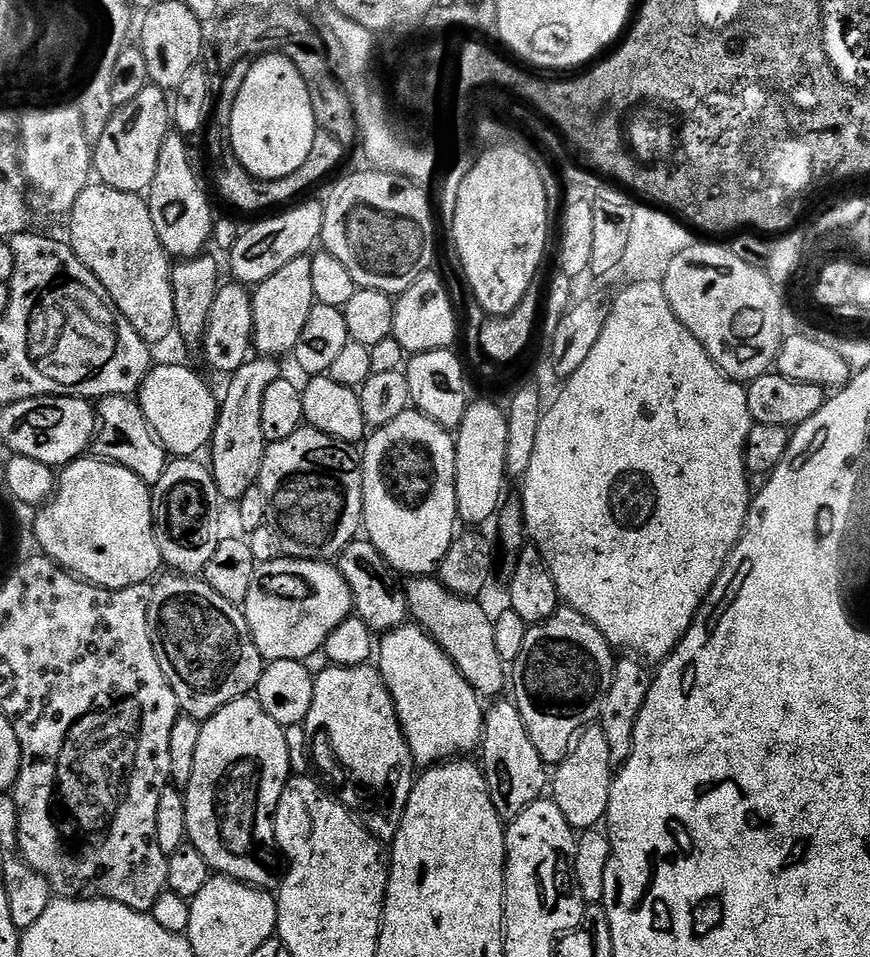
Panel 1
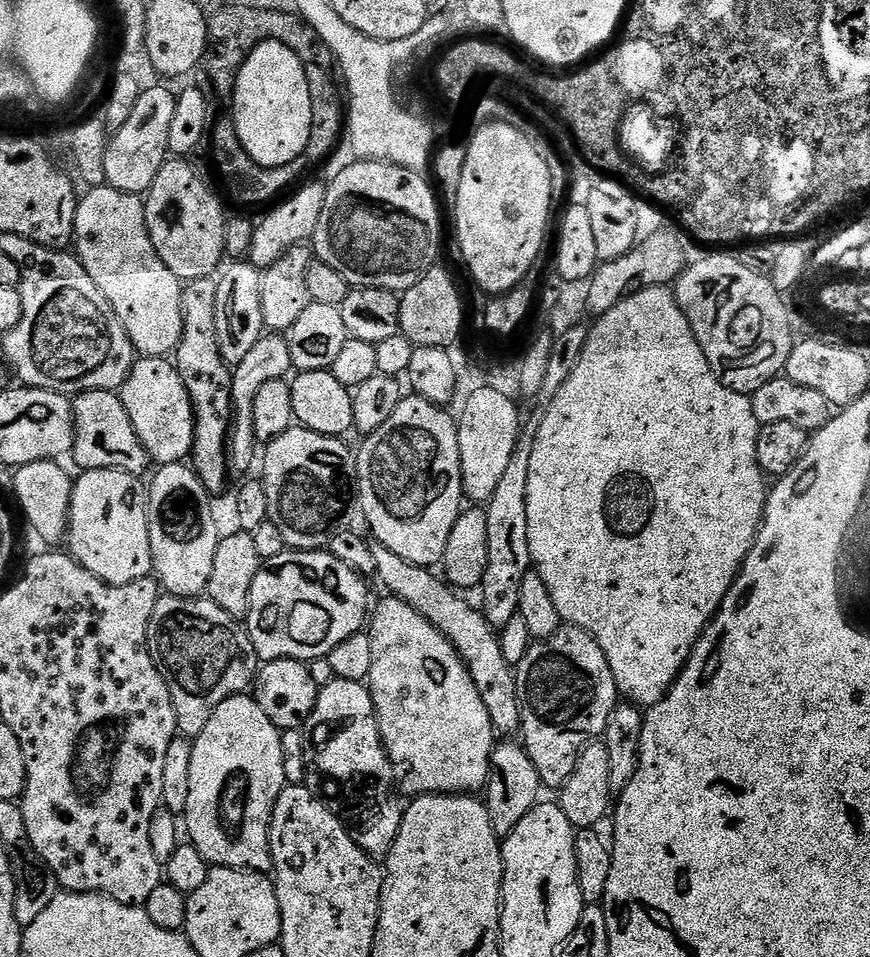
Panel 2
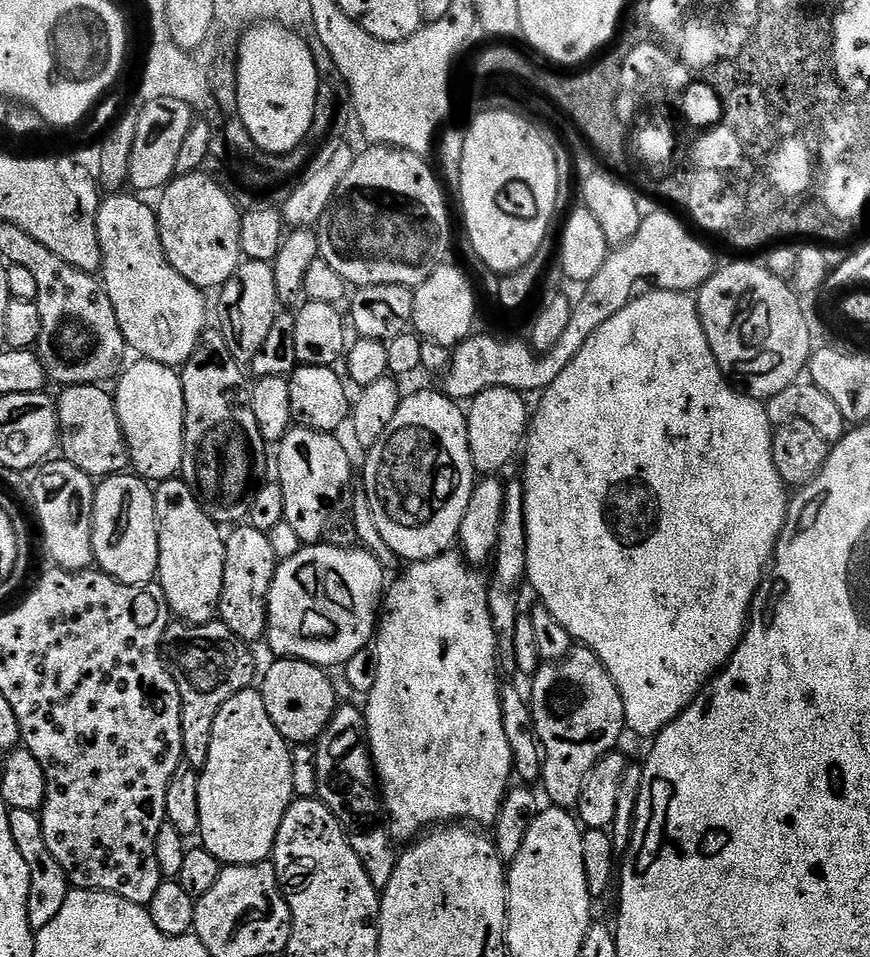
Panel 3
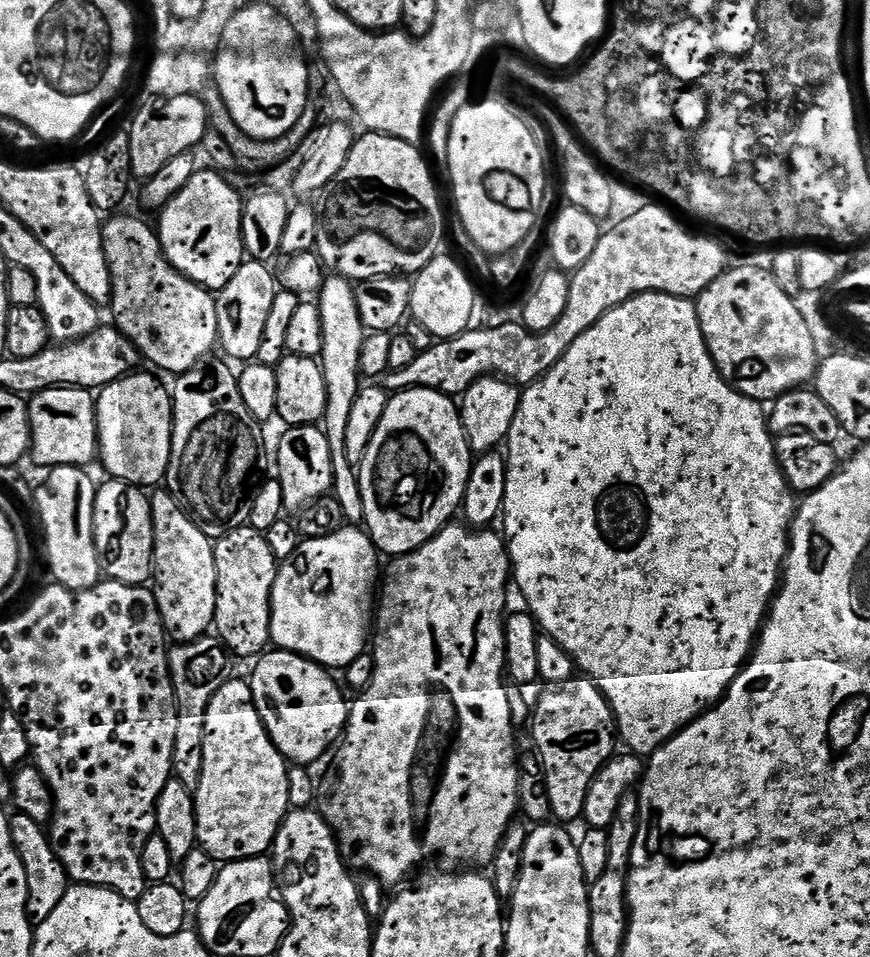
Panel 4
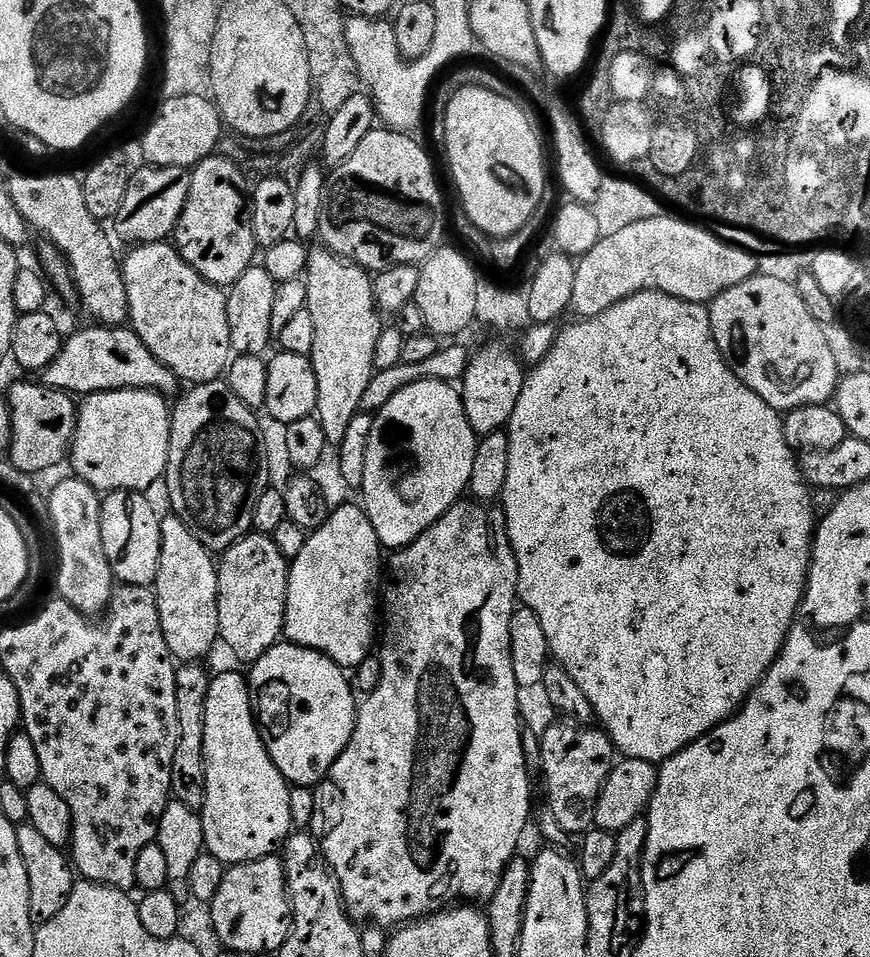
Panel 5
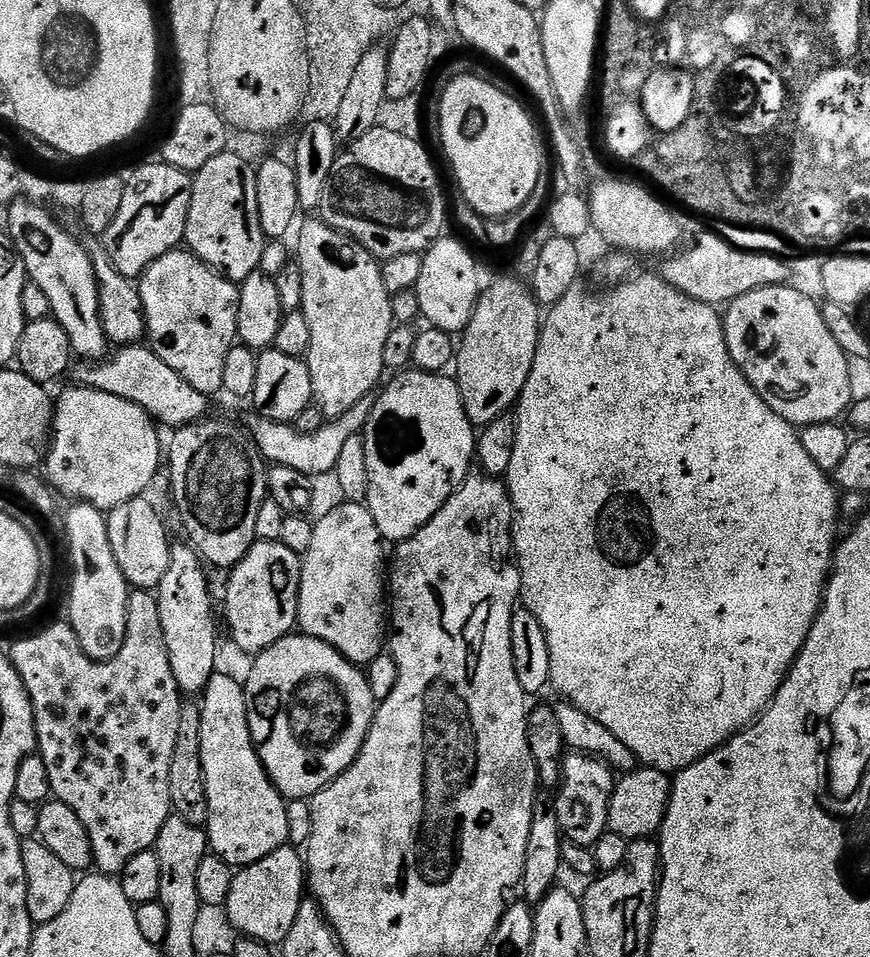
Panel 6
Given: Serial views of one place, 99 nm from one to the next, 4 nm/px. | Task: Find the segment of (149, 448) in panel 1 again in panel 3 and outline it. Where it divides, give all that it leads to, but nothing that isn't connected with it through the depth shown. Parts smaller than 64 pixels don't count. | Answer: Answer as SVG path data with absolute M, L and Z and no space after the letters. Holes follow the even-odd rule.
M69 384L63 389L63 391L61 391L64 393L61 394L60 400L58 396L58 399L54 404L54 409L56 412L56 423L58 425L58 448L62 453L63 459L69 460L75 468L77 468L78 470L82 470L84 473L86 473L87 476L91 476L93 478L107 478L123 473L130 464L130 461L128 459L128 450L124 445L124 435L122 434L120 425L117 422L116 407L114 405L113 397L109 395L109 393L107 396L107 394L104 393L102 389L103 387L101 387L100 384Z

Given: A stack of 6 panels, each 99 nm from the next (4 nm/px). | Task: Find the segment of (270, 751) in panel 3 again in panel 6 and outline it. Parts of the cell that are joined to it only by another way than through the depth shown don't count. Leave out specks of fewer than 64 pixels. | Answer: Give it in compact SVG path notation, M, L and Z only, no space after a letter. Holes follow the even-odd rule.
M217 670L204 687L200 733L202 774L206 778L208 799L208 847L233 869L248 868L254 862L262 862L266 854L274 854L274 850L288 844L288 801L266 774L252 741L243 683L227 676L224 670Z

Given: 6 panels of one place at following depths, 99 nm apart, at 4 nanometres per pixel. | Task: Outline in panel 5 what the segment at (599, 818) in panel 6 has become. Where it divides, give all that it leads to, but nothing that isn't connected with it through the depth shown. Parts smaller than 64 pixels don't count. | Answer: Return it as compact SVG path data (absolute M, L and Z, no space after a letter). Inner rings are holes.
M575 722L552 724L542 732L540 737L540 766L542 769L542 783L548 791L546 806L558 818L558 826L569 834L583 834L596 823L594 810L598 806L598 798L602 794L602 786L612 772L612 765L617 763L618 753L616 745L608 737L607 732L596 726L581 726Z

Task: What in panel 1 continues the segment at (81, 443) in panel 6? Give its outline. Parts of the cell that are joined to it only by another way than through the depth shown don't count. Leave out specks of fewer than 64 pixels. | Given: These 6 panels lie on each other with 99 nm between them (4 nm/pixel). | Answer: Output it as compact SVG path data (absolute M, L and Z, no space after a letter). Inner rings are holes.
M157 363L150 371L148 377L142 382L138 393L138 403L142 414L146 414L146 422L152 427L152 433L160 441L165 452L176 458L192 458L209 447L212 443L214 426L220 413L218 396L212 393L212 388L192 368L184 364Z

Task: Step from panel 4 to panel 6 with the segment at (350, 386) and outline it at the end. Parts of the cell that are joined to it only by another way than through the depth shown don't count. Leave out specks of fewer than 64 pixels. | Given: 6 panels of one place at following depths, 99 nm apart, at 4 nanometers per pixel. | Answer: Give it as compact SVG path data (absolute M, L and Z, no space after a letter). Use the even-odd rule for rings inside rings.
M319 218L302 224L299 225L300 237L296 240L296 248L294 244L294 256L302 270L302 311L310 325L310 350L306 363L310 370L312 399L321 417L337 420L350 410L350 406L373 395L381 383L380 375L385 375L382 349L394 327L392 298L386 290L386 282L382 282L376 257L371 256L357 240L342 235Z

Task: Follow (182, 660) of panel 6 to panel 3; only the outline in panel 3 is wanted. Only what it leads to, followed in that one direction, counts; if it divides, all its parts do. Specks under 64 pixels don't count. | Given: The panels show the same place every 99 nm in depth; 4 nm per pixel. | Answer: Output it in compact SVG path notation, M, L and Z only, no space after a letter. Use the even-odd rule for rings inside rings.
M179 478L159 481L152 501L158 542L156 580L160 584L159 595L177 621L209 623L217 615L222 588L224 540L221 529L205 514L195 494Z

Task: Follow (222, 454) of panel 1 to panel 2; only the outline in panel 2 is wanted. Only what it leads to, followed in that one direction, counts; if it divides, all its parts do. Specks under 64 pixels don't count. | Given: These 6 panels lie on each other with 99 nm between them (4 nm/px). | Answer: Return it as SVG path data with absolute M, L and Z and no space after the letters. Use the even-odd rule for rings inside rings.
M265 334L261 336L258 342L254 342L250 354L246 354L246 358L242 358L242 362L238 362L232 368L232 424L228 427L228 471L233 477L240 476L244 478L249 475L248 472L252 468L252 463L258 460L258 441L254 434L254 397L258 394L258 390L262 390L262 386L266 386L266 382L274 382L275 380L283 380L289 373L293 371L292 359L290 358L290 346L287 339L280 334Z

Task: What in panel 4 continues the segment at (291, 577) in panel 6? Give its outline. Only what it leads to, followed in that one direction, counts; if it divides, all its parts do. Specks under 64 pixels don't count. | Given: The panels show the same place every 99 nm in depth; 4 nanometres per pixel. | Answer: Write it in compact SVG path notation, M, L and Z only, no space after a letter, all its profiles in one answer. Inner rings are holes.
M245 526L215 541L216 619L214 632L233 657L256 658L272 638L272 591L278 571L276 552L263 532Z

